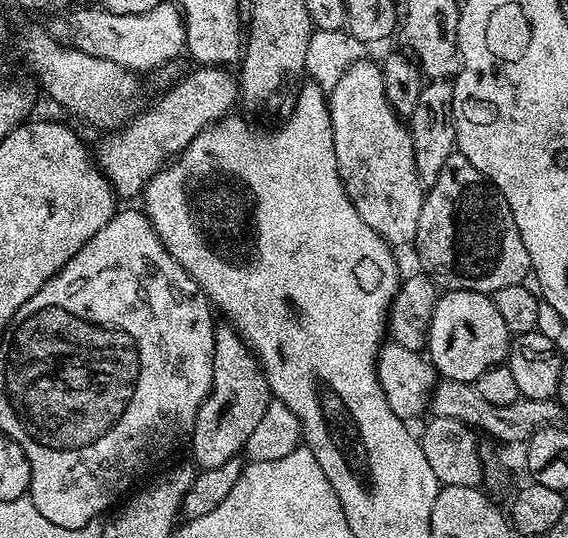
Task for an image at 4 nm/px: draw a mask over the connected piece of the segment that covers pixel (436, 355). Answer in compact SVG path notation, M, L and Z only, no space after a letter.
M449 290L440 293L437 308L433 308L426 353L443 378L473 384L481 372L506 359L512 337L505 328L505 320L501 320L497 312L494 297L472 290Z

